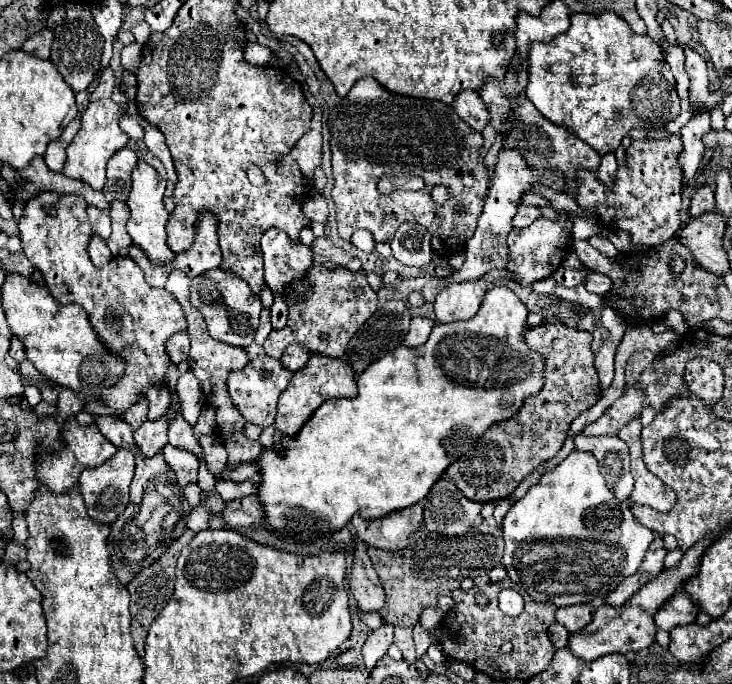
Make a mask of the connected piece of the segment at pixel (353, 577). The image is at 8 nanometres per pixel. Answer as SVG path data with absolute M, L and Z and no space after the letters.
M354 536L356 542L356 550L354 550L354 564L348 582L350 582L350 592L354 594L358 608L362 612L378 612L384 602L386 602L386 594L384 588L380 584L380 580L368 554L366 554L366 544Z

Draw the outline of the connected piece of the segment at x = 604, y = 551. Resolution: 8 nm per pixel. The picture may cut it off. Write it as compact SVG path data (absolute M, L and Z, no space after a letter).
M572 450L570 456L568 456L566 460L562 460L556 468L552 468L552 470L546 472L546 474L542 474L540 482L534 484L534 486L526 492L526 496L524 496L522 500L518 500L518 502L508 510L508 514L506 514L504 522L502 522L502 530L504 530L504 542L506 542L506 548L504 548L504 566L506 566L506 570L508 570L510 580L530 580L528 586L526 586L526 590L560 590L560 594L556 596L556 604L558 604L558 606L568 606L568 604L594 604L596 608L602 606L602 604L606 602L608 592L610 592L612 588L616 588L616 584L620 584L626 576L632 576L632 574L638 570L638 566L640 566L640 562L642 562L642 558L644 558L644 554L646 554L650 542L654 540L652 530L648 530L646 526L642 526L642 524L634 518L632 510L628 508L628 502L622 504L622 502L616 500L612 492L608 490L604 477L600 472L600 465L598 460L596 460L596 456L594 456L592 452L580 452L580 450Z

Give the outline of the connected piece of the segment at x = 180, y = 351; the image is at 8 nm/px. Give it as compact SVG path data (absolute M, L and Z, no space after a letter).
M184 330L172 334L172 336L168 338L168 342L166 342L166 354L170 356L170 360L172 360L174 364L178 364L178 362L182 362L182 360L188 358L188 348L190 348L190 344L188 344L188 334L186 334Z

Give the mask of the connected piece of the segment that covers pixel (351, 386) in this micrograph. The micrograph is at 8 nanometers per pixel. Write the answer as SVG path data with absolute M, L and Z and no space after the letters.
M312 354L308 364L294 372L288 388L280 394L278 400L278 416L276 416L276 436L274 436L274 448L280 448L280 436L282 434L290 434L294 436L302 424L308 420L308 416L328 398L354 398L358 394L358 386L356 386L356 374L352 370L352 366L346 360L338 360L338 358L330 358L324 354Z

